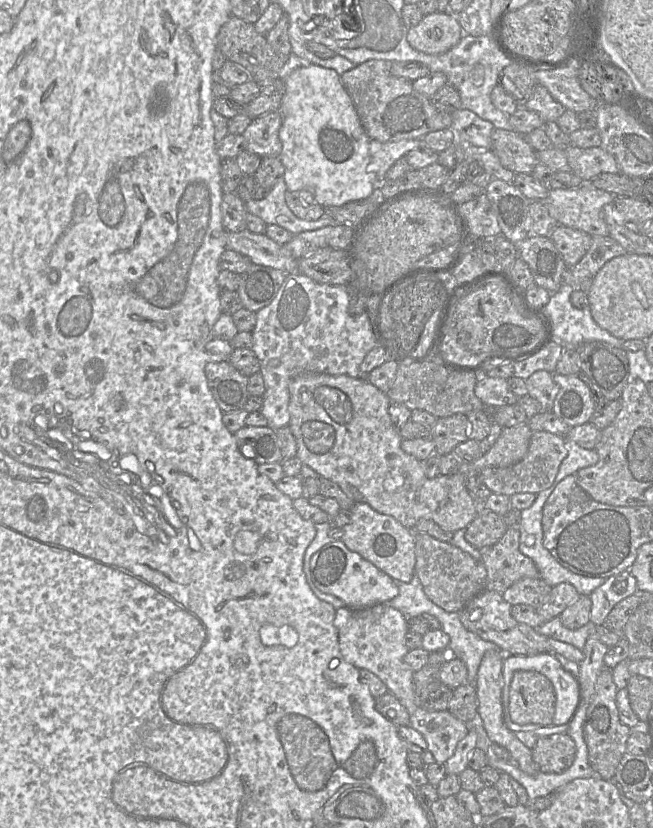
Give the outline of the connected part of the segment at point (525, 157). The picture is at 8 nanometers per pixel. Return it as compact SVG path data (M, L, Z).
M494 129L491 134L491 150L503 167L514 173L529 173L539 163L536 151L529 145L525 135L515 131Z

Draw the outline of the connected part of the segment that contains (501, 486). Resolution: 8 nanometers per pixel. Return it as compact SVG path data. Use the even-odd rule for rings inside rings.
M547 431L532 432L525 457L509 467L486 467L480 471L481 483L492 493L512 496L517 493L532 493L548 489L554 482L560 464L567 456L566 439Z

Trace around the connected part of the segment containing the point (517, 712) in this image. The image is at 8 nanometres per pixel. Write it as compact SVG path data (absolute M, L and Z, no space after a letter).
M516 671L509 688L509 715L519 725L551 726L556 692L551 681L537 671Z

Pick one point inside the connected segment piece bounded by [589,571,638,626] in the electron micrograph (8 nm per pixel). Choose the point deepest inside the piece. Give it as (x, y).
(616, 588)

